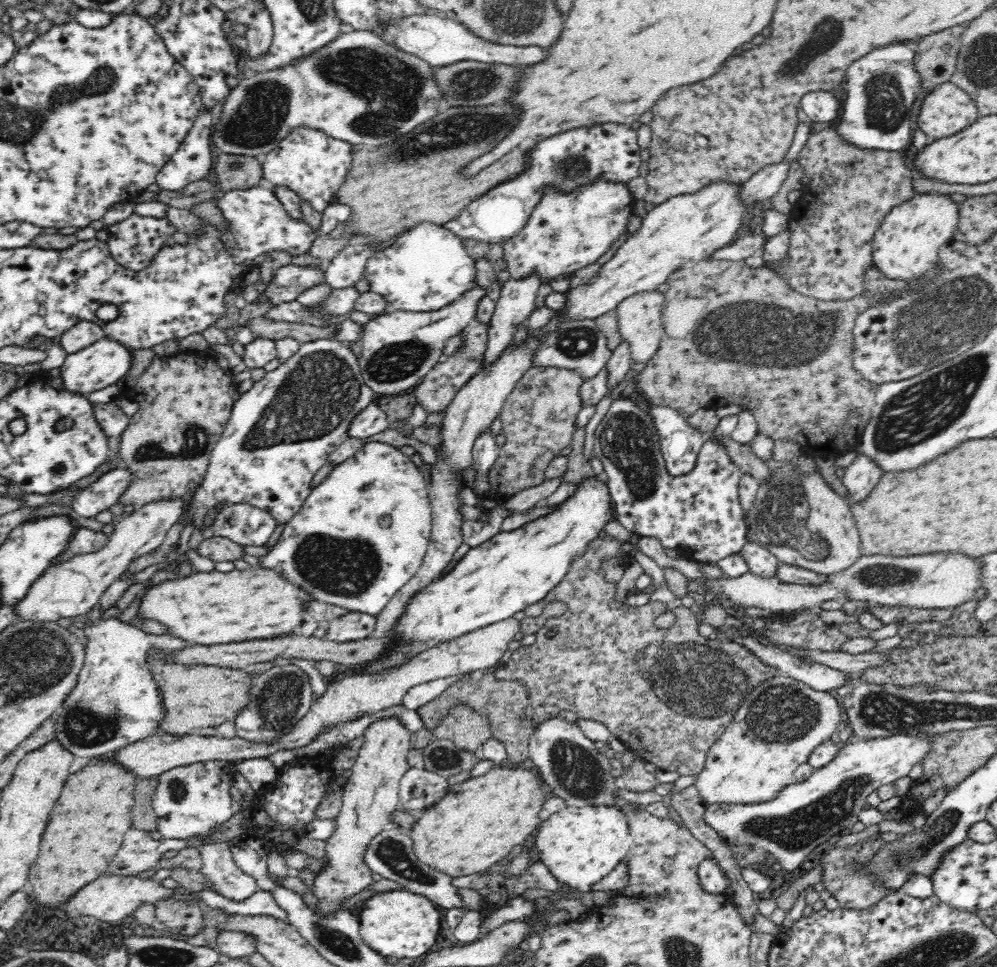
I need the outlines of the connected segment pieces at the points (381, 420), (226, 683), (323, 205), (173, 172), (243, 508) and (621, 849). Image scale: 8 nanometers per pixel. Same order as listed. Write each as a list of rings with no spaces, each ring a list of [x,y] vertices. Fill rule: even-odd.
[[[374,399],[361,410],[350,423],[348,437],[374,438],[375,434],[388,428],[388,415],[380,399]]]
[[[152,647],[147,652],[149,668],[160,690],[163,712],[165,712],[162,720],[159,722],[160,732],[171,735],[190,735],[207,726],[215,728],[226,721],[234,722],[236,715],[250,703],[249,688],[254,678],[254,675],[250,673],[250,669],[243,670],[200,664],[184,665],[170,663],[170,661],[166,661],[168,653],[172,654],[172,651],[164,652],[164,649],[160,649],[160,647]]]
[[[300,126],[292,129],[289,135],[266,155],[266,160],[261,164],[263,177],[272,186],[284,186],[296,192],[321,214],[333,203],[336,192],[344,184],[352,168],[352,154],[355,148],[346,141],[326,135],[320,129]]]
[[[201,111],[178,150],[156,175],[155,182],[161,189],[181,191],[196,180],[211,177],[216,154],[210,140],[212,114]]]
[[[229,504],[215,517],[212,532],[242,547],[266,545],[278,528],[268,512],[248,504]]]
[[[614,806],[566,807],[550,815],[538,828],[532,842],[538,849],[540,861],[563,886],[581,892],[608,876],[627,855],[633,838],[629,822],[621,808]]]

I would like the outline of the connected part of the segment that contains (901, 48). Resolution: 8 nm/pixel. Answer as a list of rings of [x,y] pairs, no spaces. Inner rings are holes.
[[[892,42],[884,48],[868,52],[868,56],[856,60],[844,75],[842,86],[846,98],[841,103],[840,119],[836,122],[836,134],[848,144],[862,150],[902,151],[909,146],[910,108],[920,89],[920,73],[914,68],[914,42]]]

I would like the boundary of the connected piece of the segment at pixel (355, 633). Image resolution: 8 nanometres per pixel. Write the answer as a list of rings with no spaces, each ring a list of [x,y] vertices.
[[[348,612],[344,616],[332,619],[326,625],[326,639],[333,641],[362,640],[371,637],[376,628],[375,615],[369,615],[362,612]]]

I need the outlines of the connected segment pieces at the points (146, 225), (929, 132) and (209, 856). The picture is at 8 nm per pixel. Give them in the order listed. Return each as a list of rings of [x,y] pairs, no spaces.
[[[132,213],[132,216],[106,227],[108,232],[107,245],[111,256],[123,267],[140,272],[154,261],[158,252],[164,246],[170,246],[170,238],[176,234],[176,227],[165,218],[141,216]]]
[[[950,81],[928,92],[918,116],[918,127],[929,140],[952,136],[978,119],[976,101]]]
[[[208,842],[208,846],[201,847],[199,849],[200,854],[203,856],[204,867],[199,871],[213,884],[213,888],[218,894],[240,902],[240,900],[246,900],[250,898],[252,894],[258,891],[260,888],[257,885],[256,879],[246,874],[238,865],[236,861],[232,859],[232,854],[227,845],[213,845],[212,842]]]

